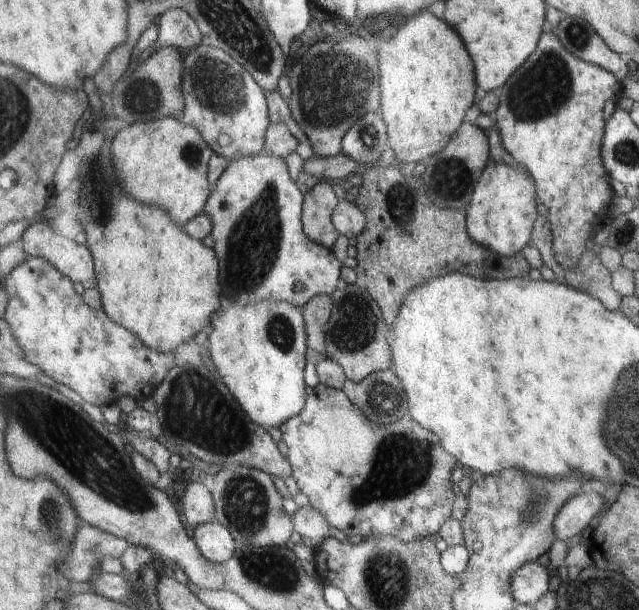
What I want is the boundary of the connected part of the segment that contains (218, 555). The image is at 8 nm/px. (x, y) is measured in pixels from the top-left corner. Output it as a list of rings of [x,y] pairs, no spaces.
[[[217,521],[199,524],[194,528],[193,539],[201,555],[214,564],[225,563],[236,553],[232,532]]]

